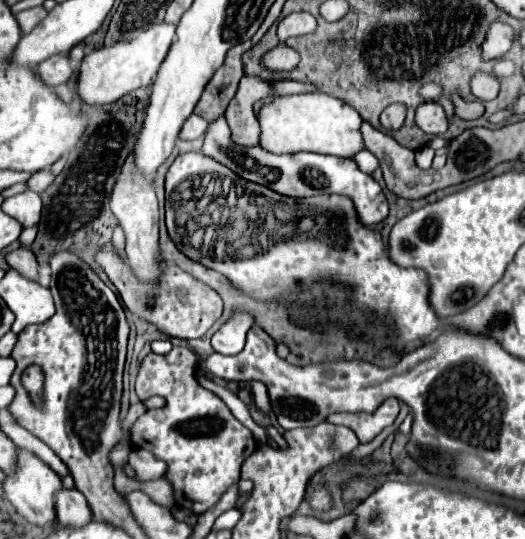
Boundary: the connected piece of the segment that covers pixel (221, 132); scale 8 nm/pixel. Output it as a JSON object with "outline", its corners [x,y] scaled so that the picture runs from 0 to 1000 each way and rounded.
{"outline":[[[427,217],[400,228],[400,236],[392,243],[389,269],[385,269],[385,284],[404,291],[408,299],[430,306],[434,314],[442,314],[457,328],[484,336],[484,340],[495,340],[495,343],[510,343],[514,351],[522,351],[537,362],[552,362],[552,365],[590,365],[590,362],[610,362],[610,358],[663,362],[663,365],[670,365],[678,391],[686,399],[686,410],[693,417],[716,417],[716,414],[731,410],[731,403],[739,403],[739,395],[743,395],[739,373],[728,358],[728,347],[712,336],[709,325],[690,321],[670,295],[606,288],[606,284],[526,288],[526,284],[510,284],[495,269],[484,269],[484,273],[450,269],[438,258],[438,236]]]}

